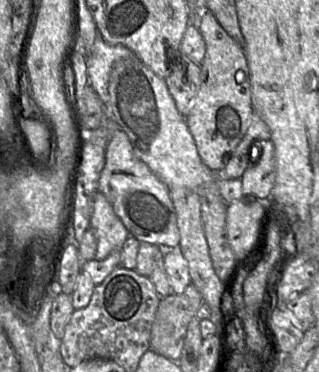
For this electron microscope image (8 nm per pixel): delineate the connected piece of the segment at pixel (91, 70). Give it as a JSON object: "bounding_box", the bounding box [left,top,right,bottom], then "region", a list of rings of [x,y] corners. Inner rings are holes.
{"bounding_box":[86,34,137,113],"region":[[[98,34],[86,59],[89,85],[96,91],[109,113],[109,78],[113,64],[127,57],[137,57],[123,45],[111,45]]]}

